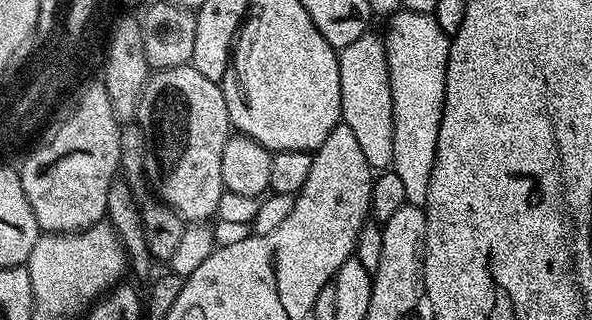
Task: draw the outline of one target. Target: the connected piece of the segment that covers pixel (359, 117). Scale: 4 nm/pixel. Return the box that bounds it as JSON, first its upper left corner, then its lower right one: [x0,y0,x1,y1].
[337,31,394,171]

